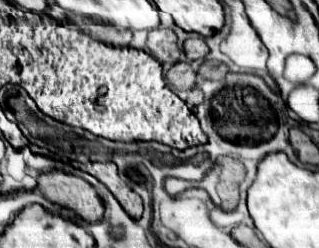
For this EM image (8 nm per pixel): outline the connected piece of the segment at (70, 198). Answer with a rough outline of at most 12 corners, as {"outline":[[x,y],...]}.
{"outline":[[62,171],[42,173],[38,189],[88,223],[104,217],[96,189]]}

